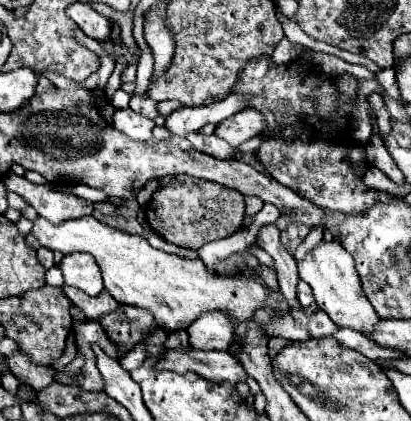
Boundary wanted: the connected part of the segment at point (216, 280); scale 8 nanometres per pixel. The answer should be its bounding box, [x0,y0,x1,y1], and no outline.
[31,216,267,330]

